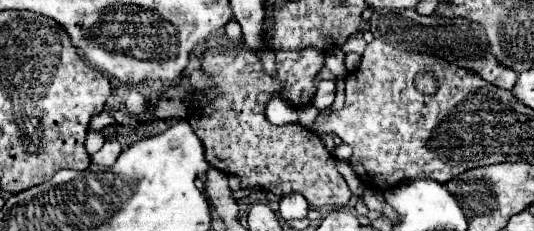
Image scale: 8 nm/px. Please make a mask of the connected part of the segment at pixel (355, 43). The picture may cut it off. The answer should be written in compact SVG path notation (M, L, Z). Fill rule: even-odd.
M351 37L347 40L347 42L343 45L341 49L342 52L345 53L345 55L351 51L361 51L361 53L363 53L366 46L367 43L363 38Z

